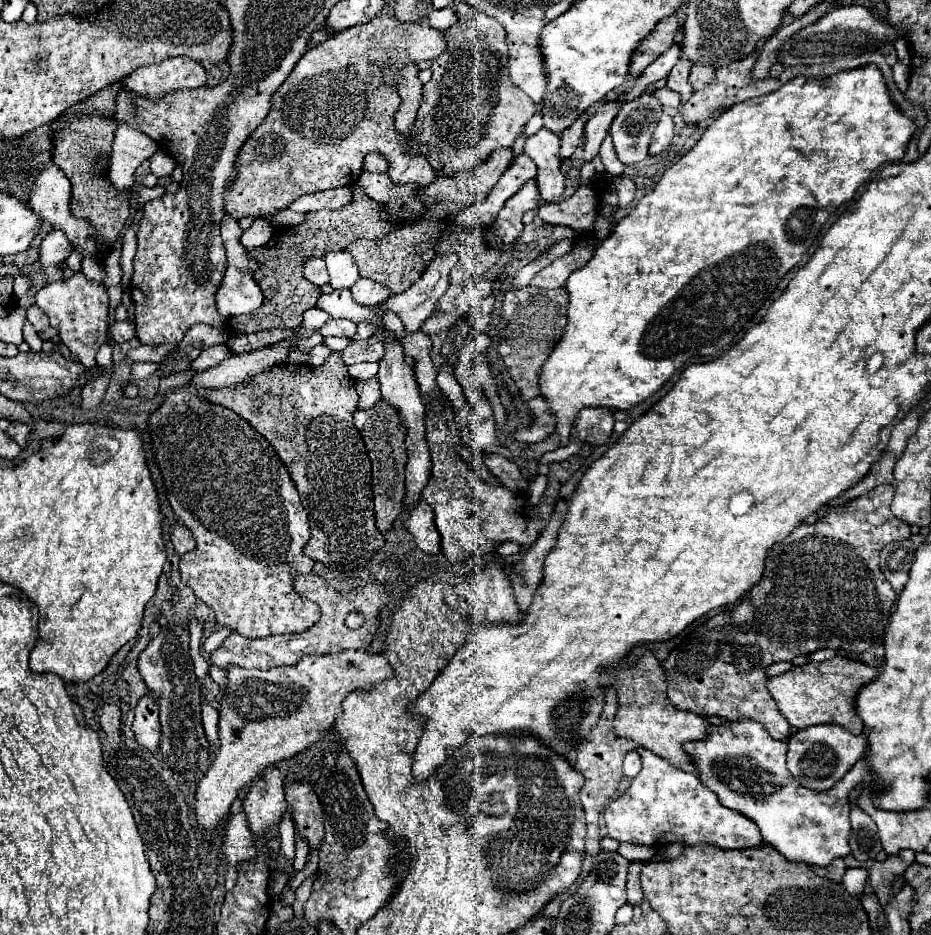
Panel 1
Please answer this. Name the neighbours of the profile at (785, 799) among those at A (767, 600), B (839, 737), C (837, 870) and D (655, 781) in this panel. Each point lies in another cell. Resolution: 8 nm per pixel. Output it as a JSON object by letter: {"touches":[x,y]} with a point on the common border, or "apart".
{"A":{"touches":[759,723]},"B":{"touches":[808,787]},"C":{"touches":[830,863]},"D":{"touches":[728,807]}}

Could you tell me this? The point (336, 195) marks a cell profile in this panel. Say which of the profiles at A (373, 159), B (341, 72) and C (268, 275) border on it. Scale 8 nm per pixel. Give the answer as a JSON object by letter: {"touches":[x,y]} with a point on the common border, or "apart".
{"A":"apart","B":{"touches":[319,191]},"C":{"touches":[335,209]}}

